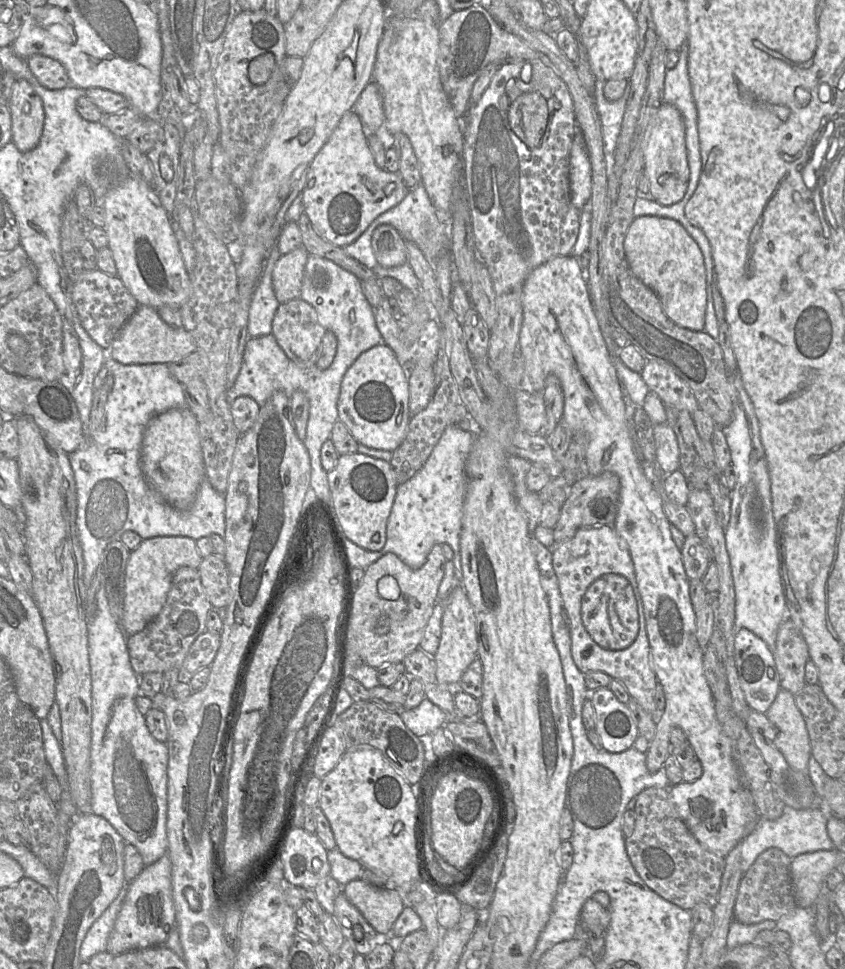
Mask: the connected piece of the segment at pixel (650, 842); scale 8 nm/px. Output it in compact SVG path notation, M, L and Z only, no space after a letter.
M646 788L636 796L634 811L635 828L633 833L626 837L625 845L630 861L640 878L663 899L684 910L690 911L699 903L714 907L725 868L725 857L717 856L706 850L690 833L677 813L669 788Z

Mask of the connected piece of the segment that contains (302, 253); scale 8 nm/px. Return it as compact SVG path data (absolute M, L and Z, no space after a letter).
M300 245L277 260L272 273L272 287L279 303L300 297L308 255L306 249Z

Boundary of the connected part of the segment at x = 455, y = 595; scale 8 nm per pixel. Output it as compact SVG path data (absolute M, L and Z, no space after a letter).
M461 584L453 588L447 599L441 602L444 608L441 638L438 650L433 657L436 663L436 678L440 683L457 686L464 671L478 657L476 617L473 606Z

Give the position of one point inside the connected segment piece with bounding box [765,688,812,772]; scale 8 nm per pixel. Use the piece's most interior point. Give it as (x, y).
(792, 740)

